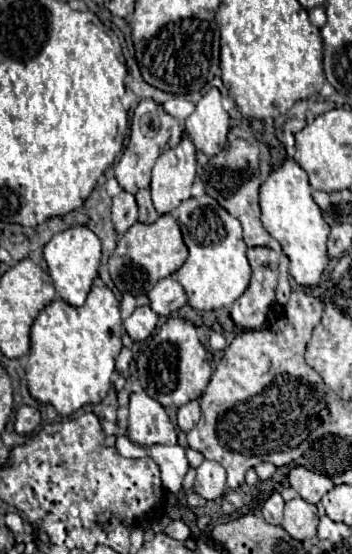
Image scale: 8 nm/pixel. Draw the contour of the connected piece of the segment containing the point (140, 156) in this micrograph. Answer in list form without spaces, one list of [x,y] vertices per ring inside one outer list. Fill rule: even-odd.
[[[141,100],[139,106],[135,108],[135,114],[133,114],[133,120],[131,120],[129,144],[127,144],[127,148],[125,148],[119,164],[115,166],[115,176],[117,176],[119,184],[121,184],[121,188],[127,190],[127,192],[131,192],[131,194],[135,194],[141,188],[147,188],[149,182],[151,182],[151,168],[153,168],[155,160],[159,158],[161,152],[175,148],[181,142],[181,136],[183,136],[183,124],[177,118],[169,116],[163,110],[163,106],[159,106],[157,102],[153,102],[153,100]],[[145,114],[149,114],[149,116],[155,118],[153,120],[155,124],[149,124],[151,128],[147,128],[147,126],[143,128],[141,126],[141,118]]]

